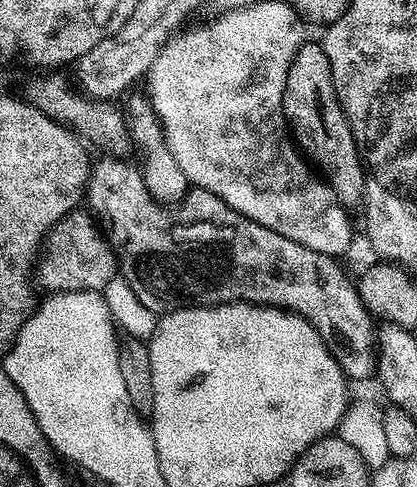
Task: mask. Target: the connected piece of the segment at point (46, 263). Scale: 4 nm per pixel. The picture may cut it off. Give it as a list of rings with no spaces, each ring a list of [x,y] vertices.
[[[71,212],[44,235],[44,250],[36,258],[38,282],[50,294],[68,294],[81,290],[105,291],[105,286],[116,278],[116,263],[109,243],[100,235],[99,229],[89,217]]]

